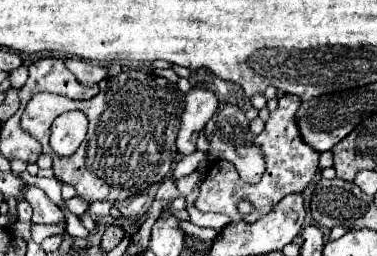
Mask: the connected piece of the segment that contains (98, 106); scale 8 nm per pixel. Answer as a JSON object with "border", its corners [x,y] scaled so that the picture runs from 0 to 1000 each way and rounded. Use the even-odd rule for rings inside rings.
{"border":[[[324,277],[292,301],[281,348],[233,395],[191,395],[143,363],[95,363],[58,441],[58,504],[111,559],[117,598],[138,605],[143,691],[191,723],[207,770],[239,793],[329,785],[424,715],[451,676],[467,621],[462,551],[477,504],[483,426],[488,363],[462,324],[382,277]],[[170,434],[218,434],[239,473],[228,543],[186,613],[159,613],[127,559],[138,473]]]}

